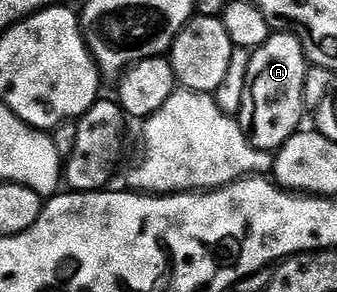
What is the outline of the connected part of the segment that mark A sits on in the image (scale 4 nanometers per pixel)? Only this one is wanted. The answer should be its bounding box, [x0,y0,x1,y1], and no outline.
[239,32,307,152]

